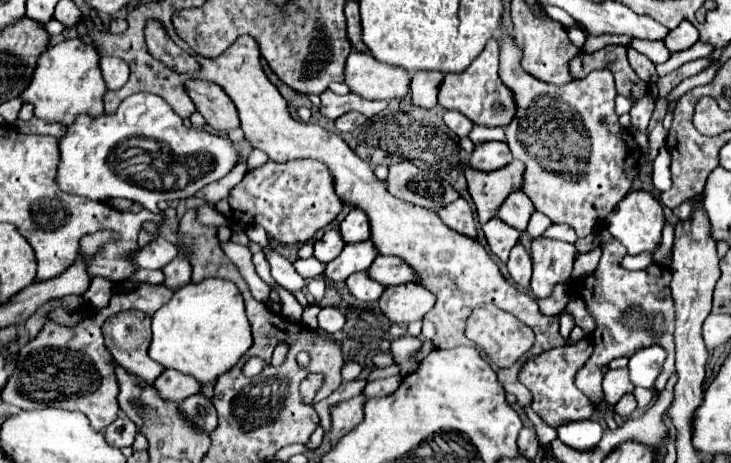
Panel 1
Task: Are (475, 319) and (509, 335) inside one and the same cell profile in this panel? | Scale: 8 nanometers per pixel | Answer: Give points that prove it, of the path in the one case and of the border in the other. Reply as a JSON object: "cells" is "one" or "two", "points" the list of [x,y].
{"cells":"one","points":[[504,339]]}

